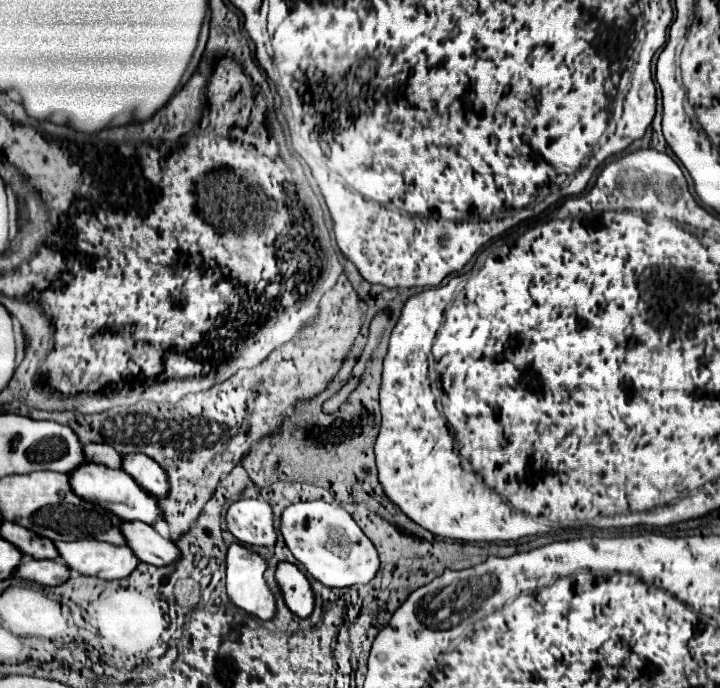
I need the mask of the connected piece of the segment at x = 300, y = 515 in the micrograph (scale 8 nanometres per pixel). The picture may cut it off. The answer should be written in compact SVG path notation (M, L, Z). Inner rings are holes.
M319 500L319 502L297 502L287 506L281 514L279 530L283 534L289 552L295 556L295 560L305 568L305 572L313 580L325 586L345 588L355 584L367 584L369 578L373 578L379 568L379 560L375 560L373 544L363 538L365 534L357 534L359 532L357 528L359 526L355 524L355 520L339 504L327 504ZM351 532L355 532L353 538ZM359 536L361 542L357 540ZM347 540L349 540L349 550L347 550Z

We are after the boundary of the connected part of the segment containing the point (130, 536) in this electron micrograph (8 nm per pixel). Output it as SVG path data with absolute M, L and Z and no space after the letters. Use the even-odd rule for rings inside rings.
M123 522L121 528L125 528L125 542L127 548L133 548L133 554L147 564L153 566L165 566L177 560L179 552L175 544L167 538L161 538L149 524L135 522Z

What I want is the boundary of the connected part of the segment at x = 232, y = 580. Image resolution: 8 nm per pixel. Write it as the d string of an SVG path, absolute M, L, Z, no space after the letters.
M241 544L227 550L227 594L231 602L245 612L269 620L275 614L273 592L263 578L267 562Z

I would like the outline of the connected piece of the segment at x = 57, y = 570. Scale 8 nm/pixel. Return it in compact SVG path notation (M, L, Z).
M23 560L19 568L13 570L13 578L31 580L43 586L57 586L69 578L69 570L61 560Z

